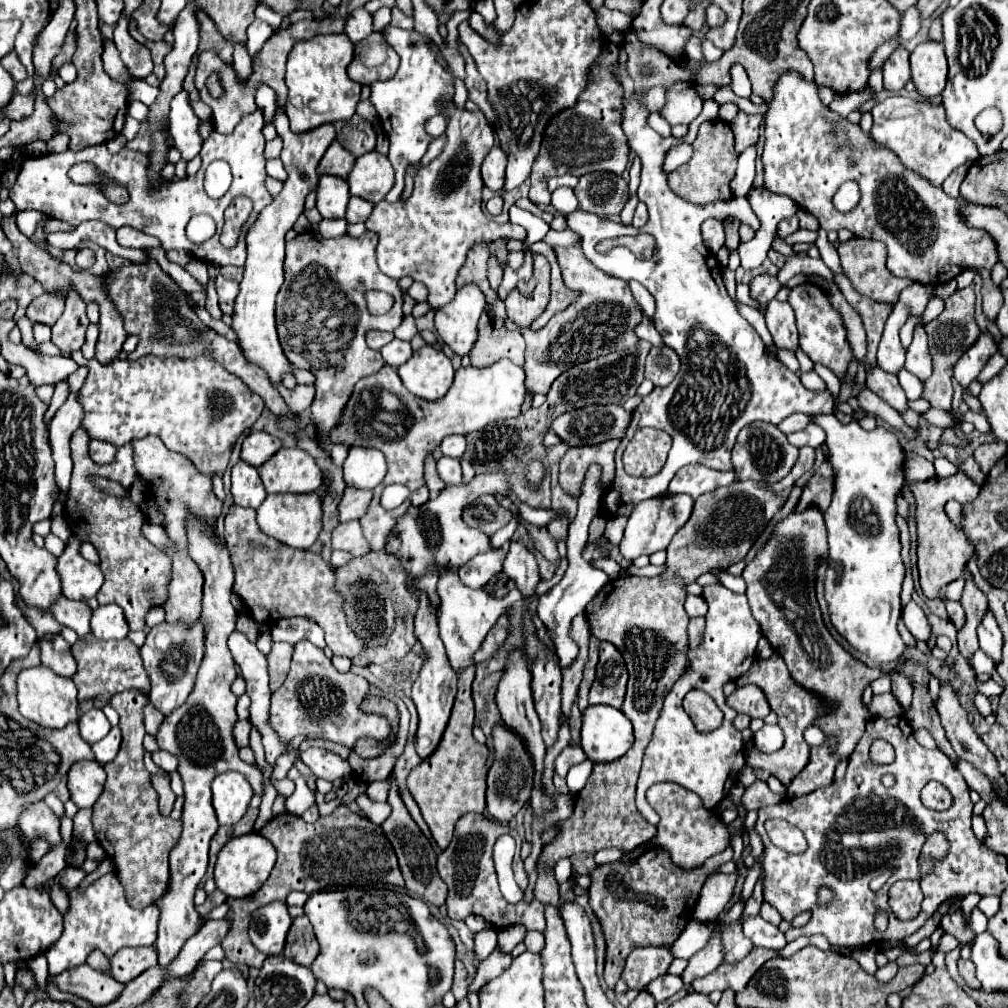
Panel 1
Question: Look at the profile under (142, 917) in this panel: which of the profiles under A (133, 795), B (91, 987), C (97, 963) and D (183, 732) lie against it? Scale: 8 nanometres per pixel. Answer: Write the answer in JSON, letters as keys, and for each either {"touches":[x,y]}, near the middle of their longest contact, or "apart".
{"A":{"touches":[125,894]},"B":{"touches":[67,968]},"C":{"touches":[100,952]},"D":{"touches":[157,922]}}

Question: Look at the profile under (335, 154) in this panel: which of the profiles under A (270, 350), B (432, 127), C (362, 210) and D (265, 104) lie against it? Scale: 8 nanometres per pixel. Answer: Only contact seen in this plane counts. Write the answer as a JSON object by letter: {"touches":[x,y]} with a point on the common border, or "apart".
{"A":{"touches":[322,157]},"B":"apart","C":"apart","D":"apart"}

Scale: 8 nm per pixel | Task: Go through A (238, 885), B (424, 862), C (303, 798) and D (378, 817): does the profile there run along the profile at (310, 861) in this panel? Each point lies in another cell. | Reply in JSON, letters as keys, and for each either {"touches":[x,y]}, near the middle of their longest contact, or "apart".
{"A":{"touches":[270,871]},"B":{"touches":[395,855]},"C":{"touches":[292,813]},"D":{"touches":[370,820]}}

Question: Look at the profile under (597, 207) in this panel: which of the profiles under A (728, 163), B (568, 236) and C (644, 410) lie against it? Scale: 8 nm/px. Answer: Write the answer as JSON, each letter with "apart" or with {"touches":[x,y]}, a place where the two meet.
{"A":"apart","B":"apart","C":{"touches":[592,213]}}

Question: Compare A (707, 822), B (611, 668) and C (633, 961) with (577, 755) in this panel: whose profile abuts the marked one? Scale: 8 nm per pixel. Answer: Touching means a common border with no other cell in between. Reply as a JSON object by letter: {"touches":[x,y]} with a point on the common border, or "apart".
{"A":"apart","B":"apart","C":"apart"}

